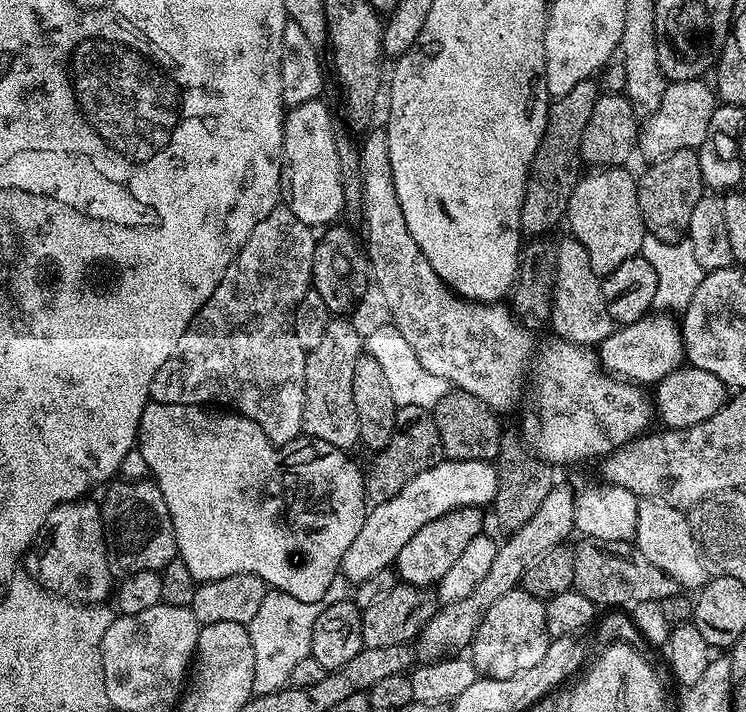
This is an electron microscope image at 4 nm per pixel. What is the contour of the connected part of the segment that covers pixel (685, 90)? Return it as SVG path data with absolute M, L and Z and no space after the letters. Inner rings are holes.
M703 79L669 83L666 94L662 94L662 102L658 102L658 110L647 121L648 128L646 124L640 130L638 152L645 156L645 161L655 162L687 148L698 150L702 142L706 142L706 129L710 127L710 118L714 115L718 97L704 83Z

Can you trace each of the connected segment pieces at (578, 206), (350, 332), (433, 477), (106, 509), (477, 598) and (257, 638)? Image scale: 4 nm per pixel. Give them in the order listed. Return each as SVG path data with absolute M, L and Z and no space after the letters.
M600 166L585 171L570 194L566 224L572 227L571 235L586 250L590 270L601 278L618 270L626 258L641 255L646 229L638 206L637 177L628 170L624 166Z
M348 318L329 319L322 343L306 353L304 375L303 435L352 450L360 444L358 410L354 410L354 362L362 355L362 332Z
M445 458L430 470L422 470L422 474L406 482L390 502L375 505L365 515L358 538L354 538L346 554L342 554L340 570L343 579L355 586L366 582L366 578L374 578L374 574L382 570L392 568L398 550L402 550L402 546L406 546L406 542L410 542L426 522L434 522L434 518L442 518L442 514L450 514L456 508L483 509L484 504L491 505L495 501L497 490L496 465L492 462Z
M151 479L124 480L121 484L113 483L102 499L102 515L104 518L104 545L108 547L108 565L117 577L133 576L144 570L160 572L171 560L177 559L176 535L170 518L170 510L166 510L166 498L162 498L162 490Z
M554 486L550 494L546 494L542 506L538 506L534 518L530 518L530 522L526 522L526 526L522 526L517 532L511 533L505 539L508 540L505 544L499 545L494 562L486 573L486 578L478 582L473 592L466 594L466 598L458 598L458 602L445 604L432 613L432 617L426 622L426 626L418 637L418 645L420 644L420 652L424 658L429 661L439 660L455 653L452 652L455 648L467 649L472 643L482 618L486 618L486 610L490 610L490 606L494 606L494 602L498 602L502 594L518 587L524 579L530 562L538 562L538 558L542 558L546 550L561 547L567 541L564 539L570 534L573 535L574 492L573 489L560 487Z
M269 590L266 598L262 598L262 606L258 614L246 626L250 634L250 646L254 646L254 686L256 696L276 693L288 684L294 666L302 662L302 658L311 656L310 638L314 630L314 622L318 622L318 614L322 614L325 601L313 604L298 602L298 598L290 598L290 594Z

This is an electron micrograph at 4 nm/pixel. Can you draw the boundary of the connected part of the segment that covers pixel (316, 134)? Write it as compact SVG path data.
M323 99L311 100L302 106L288 108L284 114L280 174L282 200L298 222L309 226L331 225L339 217L336 215L340 211L343 213L346 208L336 145L338 129L332 125L333 109L331 112L324 103Z

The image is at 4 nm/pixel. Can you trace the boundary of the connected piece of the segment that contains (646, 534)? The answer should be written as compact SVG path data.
M644 498L637 503L634 543L639 552L646 554L646 558L650 558L654 566L658 566L658 570L670 574L670 578L674 578L674 582L681 589L699 590L709 579L709 569L700 551L700 545L696 543L690 530L687 515L681 509L667 504L665 500Z

